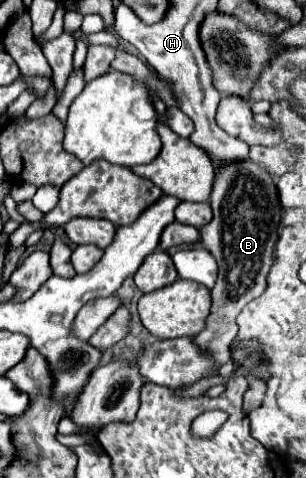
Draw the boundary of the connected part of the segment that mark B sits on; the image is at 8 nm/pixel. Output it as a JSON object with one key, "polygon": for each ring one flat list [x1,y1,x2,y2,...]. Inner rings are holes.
{"polygon":[[244,161,216,171,210,205,214,219,200,229,200,245,204,245,216,259,218,279,212,289,212,309,206,327,194,341,198,347,210,351,218,365,224,365,230,361,232,341,238,333,238,313,266,287,266,275,278,241,280,201,272,175,254,161]]}

